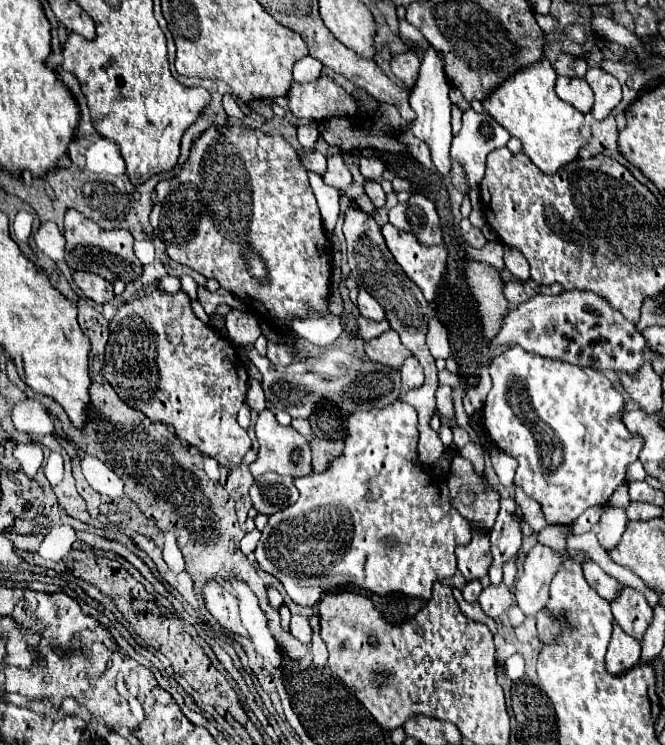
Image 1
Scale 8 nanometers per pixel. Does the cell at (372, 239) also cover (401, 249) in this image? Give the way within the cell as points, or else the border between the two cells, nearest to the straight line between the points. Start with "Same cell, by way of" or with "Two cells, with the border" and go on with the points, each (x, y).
Two cells, with the border (380, 228), (387, 248), (395, 257), (396, 263), (423, 291), (423, 296), (426, 297), (428, 302)

